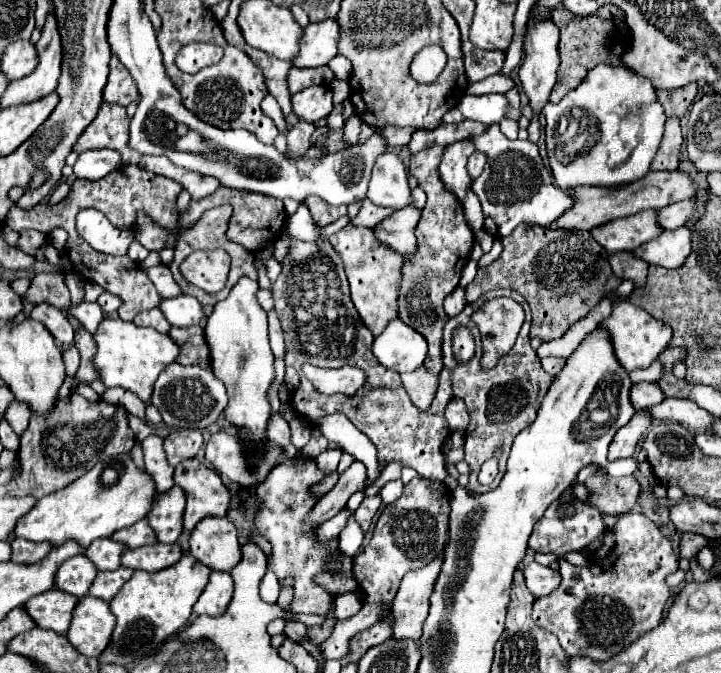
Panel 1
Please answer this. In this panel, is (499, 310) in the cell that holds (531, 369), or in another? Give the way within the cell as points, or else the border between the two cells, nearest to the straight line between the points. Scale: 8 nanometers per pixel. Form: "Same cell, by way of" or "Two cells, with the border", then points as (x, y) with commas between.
Two cells, with the border (482, 356), (482, 367), (489, 369), (498, 365), (499, 360), (507, 352), (510, 352), (511, 348), (515, 345), (525, 319), (524, 313)

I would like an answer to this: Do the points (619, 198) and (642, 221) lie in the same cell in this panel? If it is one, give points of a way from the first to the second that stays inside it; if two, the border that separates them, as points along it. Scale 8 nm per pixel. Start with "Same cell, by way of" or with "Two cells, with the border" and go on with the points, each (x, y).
Two cells, with the border (590, 231), (597, 226), (601, 226), (601, 224), (637, 214), (637, 212), (642, 212), (643, 210), (653, 209), (656, 211)

